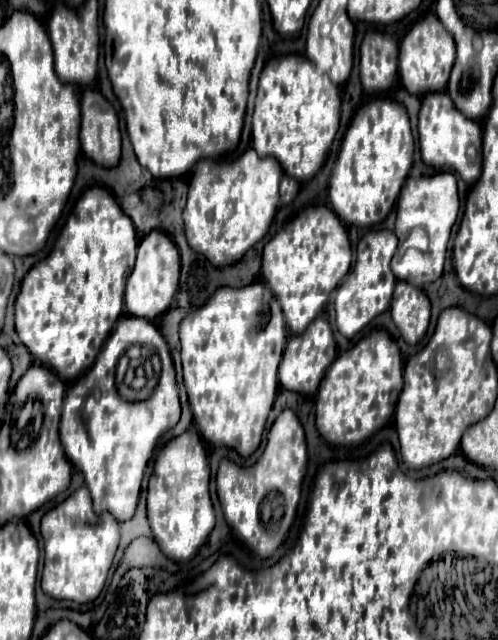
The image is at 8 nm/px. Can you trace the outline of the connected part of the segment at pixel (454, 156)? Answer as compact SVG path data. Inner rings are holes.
M430 92L422 96L422 108L418 114L418 140L420 140L420 152L422 160L430 166L442 168L450 166L454 168L466 184L474 184L480 176L482 164L480 164L480 146L482 146L482 126L476 120L466 118L450 100L448 92ZM474 146L476 158L468 154L468 148Z

